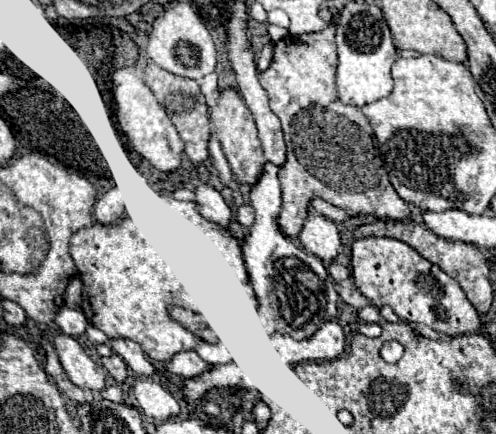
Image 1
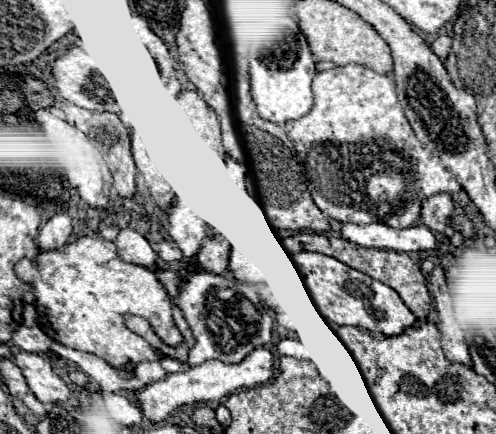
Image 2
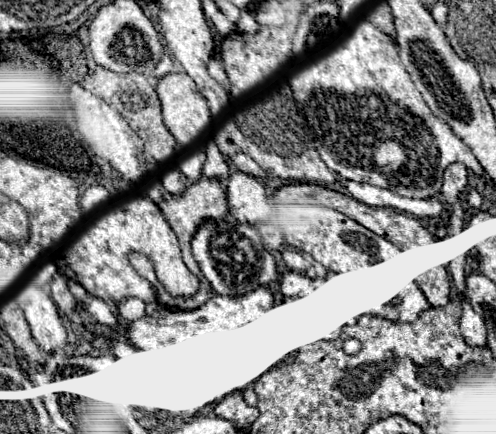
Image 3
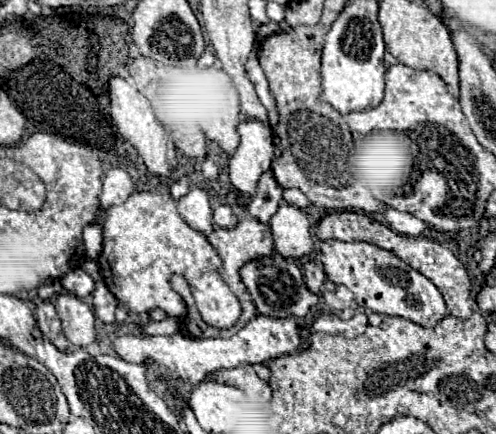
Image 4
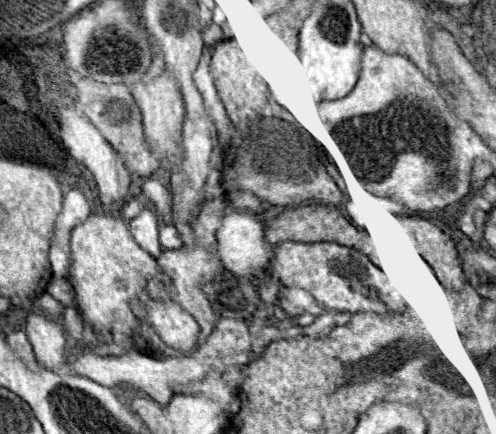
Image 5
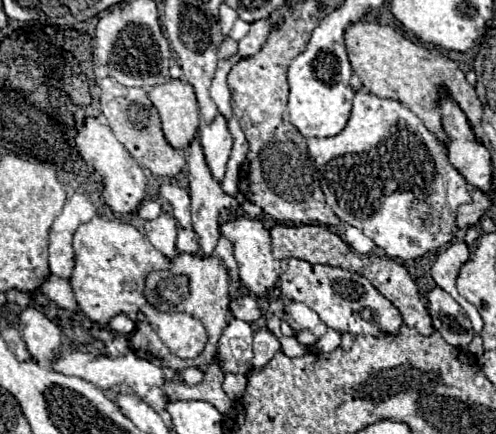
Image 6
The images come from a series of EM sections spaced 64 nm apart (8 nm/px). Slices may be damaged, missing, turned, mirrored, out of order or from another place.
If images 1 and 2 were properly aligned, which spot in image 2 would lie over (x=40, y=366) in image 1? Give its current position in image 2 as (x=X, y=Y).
(x=4, y=389)

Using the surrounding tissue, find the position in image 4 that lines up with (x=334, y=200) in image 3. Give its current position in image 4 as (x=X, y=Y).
(x=377, y=235)

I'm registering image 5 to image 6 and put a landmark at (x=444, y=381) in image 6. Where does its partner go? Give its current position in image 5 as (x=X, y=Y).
(x=473, y=334)

